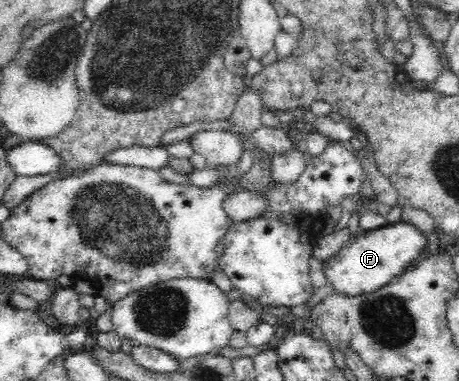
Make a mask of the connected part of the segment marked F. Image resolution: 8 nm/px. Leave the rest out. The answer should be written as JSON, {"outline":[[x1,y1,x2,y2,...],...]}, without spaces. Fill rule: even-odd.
{"outline":[[403,220,386,224,377,230,360,231,360,234,350,239,340,252,323,261,327,282,332,284,335,292,348,296,374,292,398,278,402,272,406,272,409,264,416,264,425,257,428,242,428,236,416,225]]}

